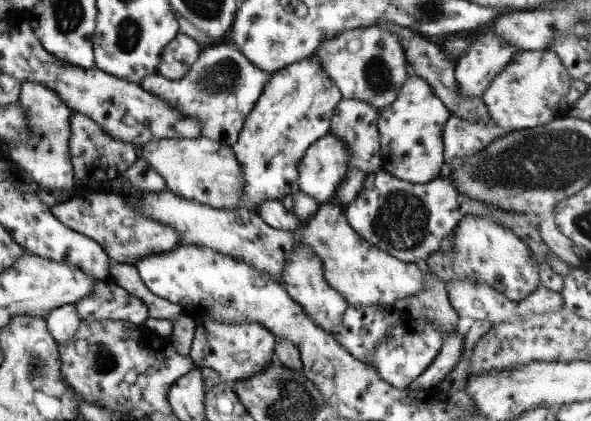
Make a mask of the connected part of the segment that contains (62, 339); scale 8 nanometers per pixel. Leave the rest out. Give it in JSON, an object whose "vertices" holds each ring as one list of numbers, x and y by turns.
{"vertices":[[75,303,56,307,44,318,46,328,53,341,59,346,73,339,79,329,80,318,75,309]]}

